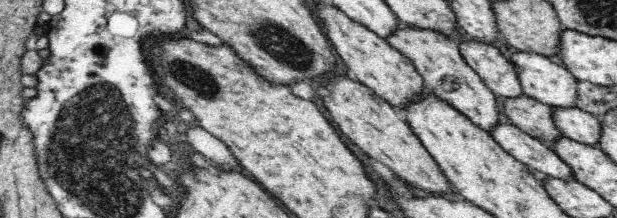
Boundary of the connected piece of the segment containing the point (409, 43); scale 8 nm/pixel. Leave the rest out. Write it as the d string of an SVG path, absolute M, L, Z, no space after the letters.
M401 24L396 31L393 31L386 38L386 41L411 60L416 71L423 77L424 86L427 90L467 116L472 124L489 134L497 124L500 124L499 110L495 103L496 94L481 80L478 73L464 61L457 40L451 39L439 31Z

